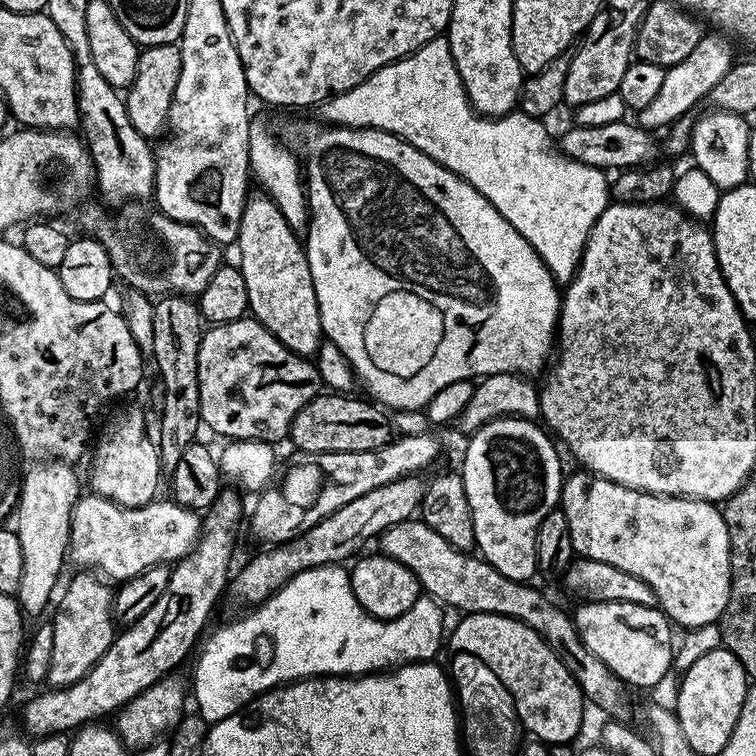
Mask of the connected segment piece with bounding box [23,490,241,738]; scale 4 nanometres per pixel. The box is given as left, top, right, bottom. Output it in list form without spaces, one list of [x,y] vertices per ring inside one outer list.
[[[221,491],[220,496],[203,513],[200,539],[188,555],[175,561],[168,573],[166,590],[162,590],[162,598],[158,598],[158,602],[154,602],[154,606],[150,606],[150,610],[138,618],[138,622],[127,625],[121,631],[124,633],[121,636],[119,633],[113,639],[106,654],[98,658],[95,666],[81,680],[65,688],[49,687],[48,692],[40,692],[33,700],[25,702],[23,731],[29,737],[59,732],[68,734],[86,724],[103,721],[142,694],[142,690],[154,686],[154,682],[175,673],[175,668],[188,655],[193,655],[201,639],[200,631],[207,626],[216,599],[225,595],[230,579],[228,563],[232,560],[232,542],[240,522],[241,496],[239,491],[231,491]]]

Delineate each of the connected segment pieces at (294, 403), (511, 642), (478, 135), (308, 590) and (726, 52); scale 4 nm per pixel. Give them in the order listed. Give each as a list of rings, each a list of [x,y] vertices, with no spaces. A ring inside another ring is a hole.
[[[245,318],[235,320],[229,324],[218,324],[209,327],[204,333],[204,337],[200,339],[200,349],[198,350],[198,394],[200,395],[200,418],[205,429],[209,428],[212,432],[217,432],[220,436],[228,436],[229,441],[233,440],[262,440],[265,442],[277,442],[289,435],[291,423],[294,422],[294,416],[308,402],[314,399],[321,391],[322,385],[320,375],[316,369],[315,363],[307,356],[299,356],[294,354],[286,346],[282,346],[282,342],[278,342],[278,338],[274,338],[274,334],[270,334],[270,330],[266,330],[254,318]]]
[[[469,612],[459,617],[456,629],[451,629],[446,644],[451,648],[468,648],[468,652],[480,652],[500,676],[504,676],[504,684],[509,688],[510,694],[514,694],[514,702],[518,710],[523,731],[529,737],[543,742],[545,745],[572,744],[575,736],[579,734],[580,727],[584,724],[584,708],[586,701],[584,691],[578,686],[578,682],[566,670],[566,666],[554,654],[554,650],[535,632],[530,626],[526,626],[521,620],[515,620],[509,616],[499,616],[493,612]]]
[[[436,36],[416,52],[378,69],[370,78],[342,94],[332,96],[319,105],[321,121],[342,128],[377,128],[405,140],[422,150],[455,176],[462,177],[478,194],[482,194],[534,246],[542,262],[552,272],[557,285],[567,286],[574,278],[594,222],[608,209],[610,180],[605,169],[586,166],[574,158],[561,154],[554,147],[554,139],[546,132],[540,118],[513,110],[505,116],[481,116],[468,101],[462,78],[454,66],[450,46],[444,36]]]
[[[323,564],[317,568],[311,568],[305,572],[300,572],[297,576],[273,592],[263,604],[259,605],[255,610],[248,610],[241,620],[236,620],[233,624],[224,624],[208,641],[203,641],[202,647],[199,649],[196,660],[196,673],[192,676],[192,688],[196,691],[196,708],[195,711],[199,716],[208,721],[209,725],[217,724],[222,718],[226,718],[230,714],[234,714],[238,709],[250,703],[256,696],[268,692],[272,688],[278,688],[282,684],[290,684],[294,680],[307,680],[314,676],[366,676],[378,672],[387,672],[391,669],[400,667],[401,664],[419,664],[421,662],[432,662],[437,659],[436,655],[440,652],[440,644],[445,643],[446,628],[444,632],[444,616],[441,605],[433,600],[431,596],[422,594],[414,602],[414,606],[410,606],[410,610],[406,610],[400,616],[395,616],[389,620],[379,620],[376,616],[371,616],[358,602],[358,598],[352,589],[352,578],[347,567],[340,564]]]
[[[701,35],[698,46],[694,46],[694,50],[690,50],[689,56],[665,71],[662,86],[658,90],[658,98],[654,98],[654,102],[650,102],[650,106],[639,109],[640,127],[649,130],[667,129],[678,117],[689,115],[693,111],[691,108],[703,96],[704,99],[711,97],[714,86],[718,86],[718,81],[726,75],[726,70],[730,70],[734,63],[732,48],[727,44],[729,41],[723,35],[712,35],[716,36]]]

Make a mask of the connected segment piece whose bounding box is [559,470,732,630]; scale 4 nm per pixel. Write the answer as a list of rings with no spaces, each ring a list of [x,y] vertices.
[[[576,470],[565,479],[559,507],[566,514],[573,549],[585,560],[606,562],[642,578],[673,625],[687,630],[719,621],[730,598],[732,567],[728,527],[713,501],[639,492]]]

